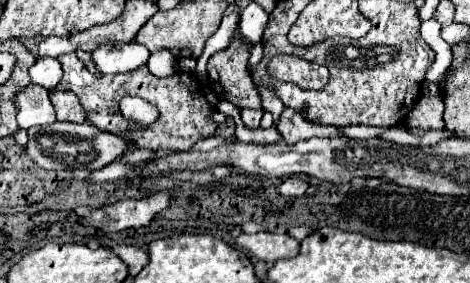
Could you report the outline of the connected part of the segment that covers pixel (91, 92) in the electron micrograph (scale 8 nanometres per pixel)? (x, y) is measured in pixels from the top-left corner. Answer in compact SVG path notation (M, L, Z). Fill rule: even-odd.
M63 54L59 58L59 62L63 64L65 76L59 82L57 90L75 92L79 102L81 102L81 106L85 108L87 120L93 126L97 126L99 130L113 132L113 134L125 134L125 132L133 130L133 126L119 112L119 100L123 96L143 96L147 102L151 102L159 110L159 120L155 122L155 126L149 126L149 130L145 130L145 128L143 130L135 130L133 142L137 144L137 148L191 150L197 140L203 140L203 138L209 138L209 136L215 134L217 124L209 120L209 116L215 110L205 100L205 94L203 94L201 86L187 72L179 72L179 74L175 74L171 78L159 80L147 70L147 66L143 66L143 68L131 72L131 74L113 74L113 76L95 78L83 66L83 62L79 62L79 58L75 54Z

